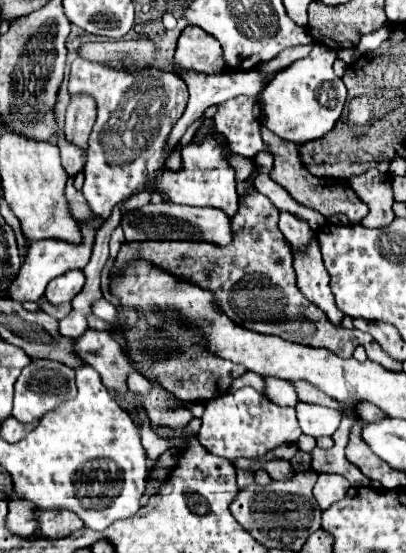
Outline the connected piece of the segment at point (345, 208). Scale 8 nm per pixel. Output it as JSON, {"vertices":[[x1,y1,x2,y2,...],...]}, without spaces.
{"vertices":[[262,126,260,132,262,132,264,144,268,146,268,150,274,156,274,168,270,170,270,178,274,182,278,182,280,186,286,186,290,196,296,202,320,212,324,218,332,218,336,214,346,214,352,224,360,222,360,218,366,216,368,208,364,206,364,202,360,202,360,198,356,198,356,194,354,194,354,190,350,186,344,186,344,182,336,182,336,178,318,178,318,176,310,174,310,170,300,160,300,146,298,144,284,142,276,134,272,134,266,126]]}

